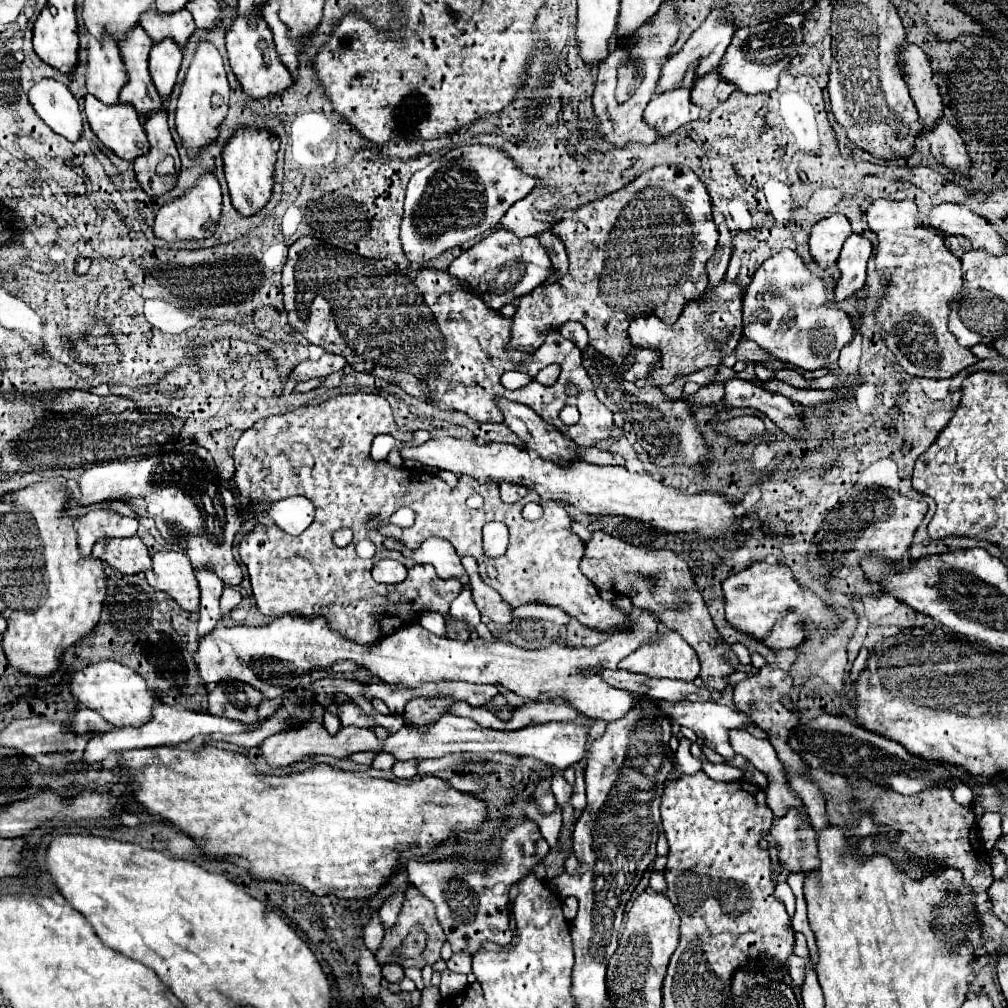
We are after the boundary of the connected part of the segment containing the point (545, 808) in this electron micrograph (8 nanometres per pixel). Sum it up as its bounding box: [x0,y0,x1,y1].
[533,779,557,815]

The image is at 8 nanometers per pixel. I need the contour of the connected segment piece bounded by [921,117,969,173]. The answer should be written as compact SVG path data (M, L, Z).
M941 117L941 123L937 123L937 127L933 127L933 131L925 131L925 125L923 125L921 137L925 141L929 141L931 155L939 163L943 163L949 169L959 171L959 173L967 173L969 171L967 149L963 145L957 129L945 117Z

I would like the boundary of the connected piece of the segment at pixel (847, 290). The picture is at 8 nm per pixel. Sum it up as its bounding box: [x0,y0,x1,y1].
[835,235,873,301]

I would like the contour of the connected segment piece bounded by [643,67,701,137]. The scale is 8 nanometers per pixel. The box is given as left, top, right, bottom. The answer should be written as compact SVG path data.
M689 67L689 75L685 75L685 83L675 87L673 91L663 91L661 95L653 95L643 117L649 125L657 129L657 135L669 135L683 123L699 119L701 107L691 103L691 83L693 83L693 67Z

